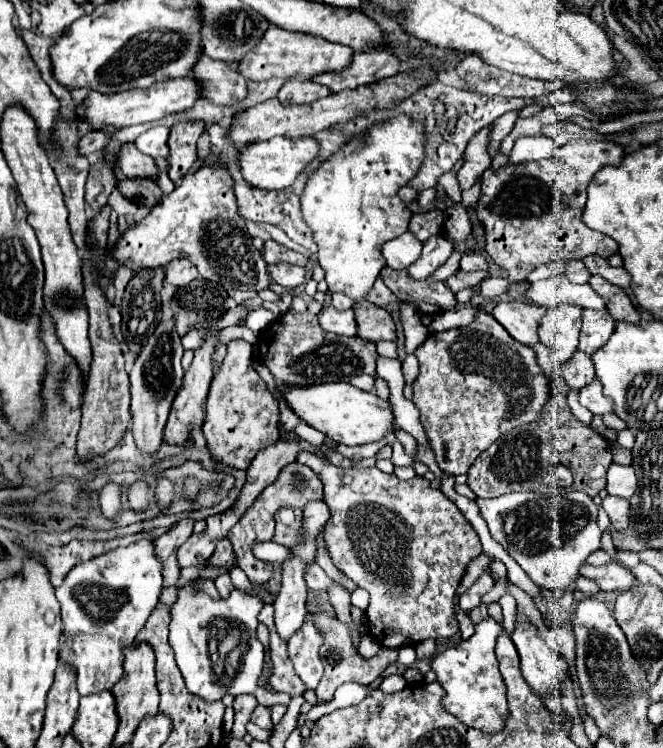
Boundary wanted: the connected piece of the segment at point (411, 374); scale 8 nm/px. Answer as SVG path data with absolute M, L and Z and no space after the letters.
M408 354L406 360L402 362L402 372L404 372L404 378L406 378L406 384L412 384L414 378L418 376L418 360L414 354Z

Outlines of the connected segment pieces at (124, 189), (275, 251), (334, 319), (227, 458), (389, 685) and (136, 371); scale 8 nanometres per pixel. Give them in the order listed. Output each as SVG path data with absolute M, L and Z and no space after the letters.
M124 178L118 184L118 190L138 208L148 208L148 210L152 210L152 204L158 204L158 200L162 198L158 184L150 178L134 178L134 180Z
M266 240L266 242L264 242L262 254L264 254L264 260L266 260L268 264L278 264L278 262L296 264L296 266L306 266L306 264L308 264L308 258L306 258L304 254L294 252L294 250L286 248L286 246L282 246L282 244L274 242L274 240Z
M328 306L320 314L320 326L326 332L334 332L334 334L340 334L340 336L358 336L358 326L356 326L352 310L336 312L332 306Z
M244 340L228 342L228 354L212 378L202 432L212 460L238 470L248 470L256 452L280 440L278 400L252 368L252 346Z
M391 674L383 679L380 688L383 692L394 693L403 690L408 685L402 675Z
M172 320L166 324L158 324L146 346L142 348L138 360L134 362L134 368L130 370L130 392L132 392L132 434L136 446L144 454L156 454L162 440L164 440L164 426L174 402L174 396L178 394L184 378L184 368L180 364L182 360L182 344L180 336L174 332Z

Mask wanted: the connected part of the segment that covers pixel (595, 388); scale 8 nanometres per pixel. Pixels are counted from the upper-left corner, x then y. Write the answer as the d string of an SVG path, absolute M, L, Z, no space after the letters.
M594 380L588 386L584 386L578 392L578 398L580 398L580 404L584 408L588 408L592 414L598 414L598 416L614 414L614 404L610 404L608 396L604 396L602 382L600 380Z

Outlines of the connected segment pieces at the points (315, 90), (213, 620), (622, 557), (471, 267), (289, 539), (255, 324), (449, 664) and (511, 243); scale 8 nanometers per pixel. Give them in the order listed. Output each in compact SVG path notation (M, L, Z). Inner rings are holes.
M286 80L278 92L278 100L282 104L310 104L318 98L330 96L330 88L324 84L314 84L312 80Z
M196 580L194 588L192 588L192 582L178 588L176 602L170 606L170 616L172 616L172 620L170 620L170 646L176 654L178 668L182 670L186 688L190 692L202 696L208 702L220 700L224 694L232 694L232 696L252 694L254 692L254 668L252 668L250 660L254 658L254 654L256 654L256 692L258 692L258 678L260 678L262 664L264 664L264 646L256 636L256 630L258 630L256 618L264 606L262 596L266 596L266 594L268 594L266 584L252 584L252 592L234 588L230 592L230 596L226 600L222 600L218 596L218 590L216 590L212 580ZM228 636L236 636L236 638L240 638L240 644L248 644L248 652L242 656L240 670L232 676L230 684L222 684L218 680L214 664L210 660L208 644L212 638L226 640Z
M617 550L616 553L618 560L620 560L624 566L628 566L628 568L632 568L632 566L640 563L639 553L637 552Z
M470 252L470 254L464 254L462 260L460 260L460 270L464 272L478 272L478 270L488 270L488 262L486 258L480 254L480 252Z
M294 510L296 514L296 520L292 524L282 524L282 522L276 522L276 532L274 532L274 542L282 544L282 546L288 546L292 548L294 544L298 544L298 540L302 538L302 510Z
M256 308L256 310L252 310L248 316L246 316L246 326L252 330L252 332L262 332L264 328L268 328L272 322L276 320L276 316L270 312L270 310L266 310L266 308Z
M488 616L476 624L476 634L470 640L460 642L458 648L448 648L432 660L432 670L438 674L438 682L446 690L446 696L442 700L444 708L464 724L480 728L484 732L498 732L508 712L506 686L498 670L498 660L494 656L496 638L502 630L502 624Z
M570 140L552 158L508 164L496 172L486 170L482 174L482 196L476 210L486 228L486 252L500 268L508 270L510 282L522 282L534 268L558 258L580 260L588 254L608 258L618 252L618 242L588 228L582 212L592 176L602 166L618 166L622 156L624 148L614 142Z

